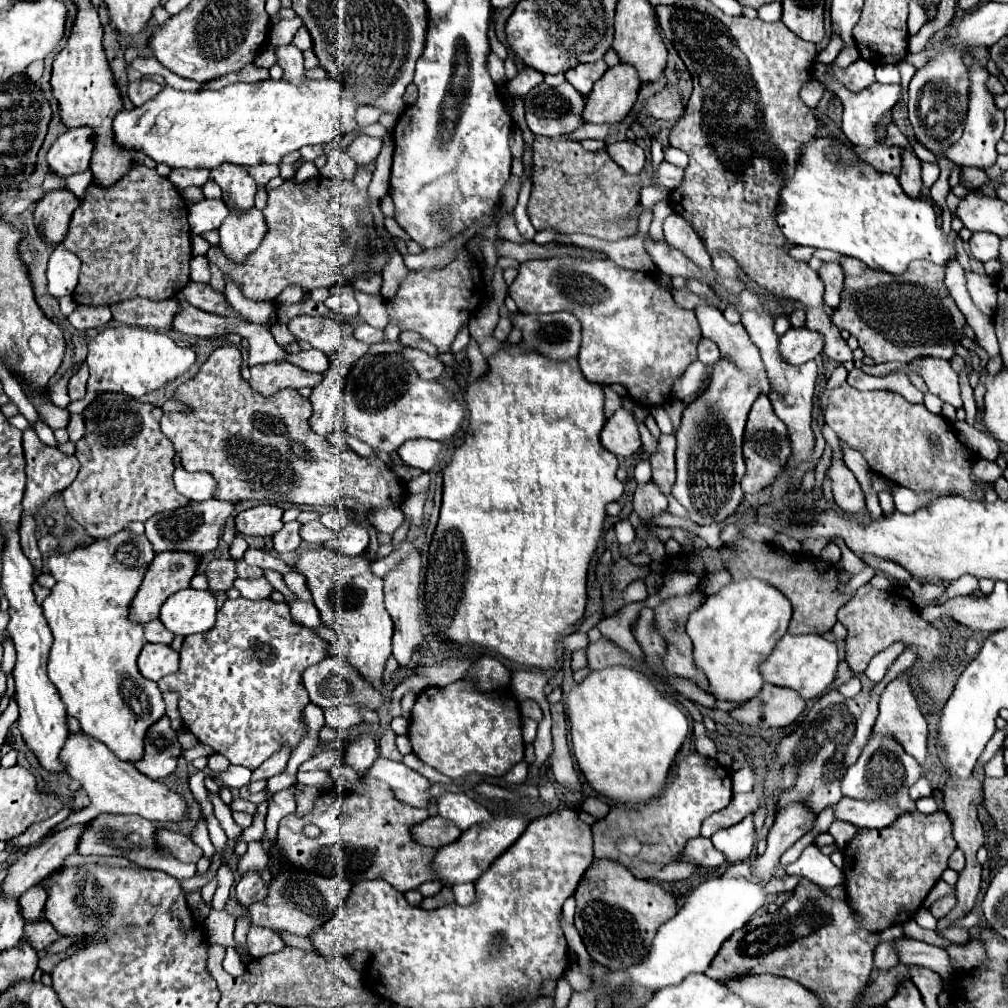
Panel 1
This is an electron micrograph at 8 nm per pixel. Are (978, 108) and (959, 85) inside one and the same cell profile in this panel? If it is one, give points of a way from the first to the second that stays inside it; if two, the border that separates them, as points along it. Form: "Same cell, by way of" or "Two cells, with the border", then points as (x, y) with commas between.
Two cells, with the border (954, 164), (952, 161), (946, 160), (940, 152), (943, 152), (959, 141), (965, 128), (970, 101), (970, 65), (966, 64), (966, 58), (969, 55)

